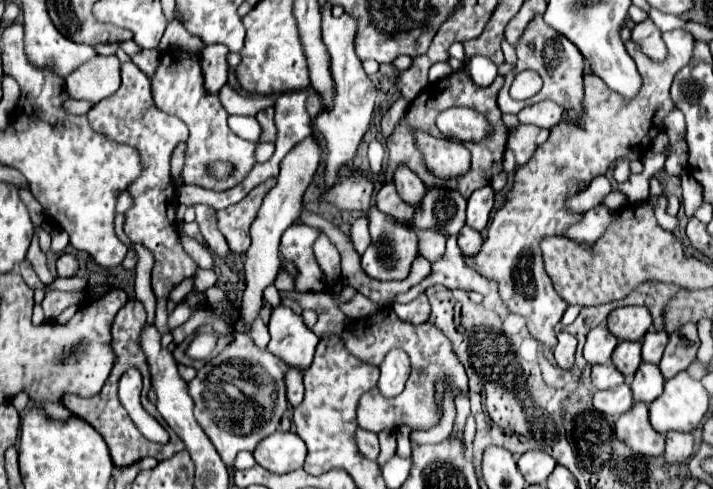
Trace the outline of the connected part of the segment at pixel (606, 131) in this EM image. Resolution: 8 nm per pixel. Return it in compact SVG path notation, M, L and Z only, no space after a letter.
M669 30L669 58L665 64L653 64L647 56L641 56L641 48L637 44L633 41L625 43L629 56L639 66L643 78L641 92L633 104L623 104L621 98L607 88L597 75L584 75L583 118L575 124L563 118L551 128L549 140L535 150L533 158L525 166L519 166L515 186L507 194L505 206L493 216L481 250L473 256L465 256L465 262L471 268L477 268L477 272L483 276L497 280L499 294L507 302L509 310L525 316L529 332L545 346L555 346L557 338L553 326L561 320L567 304L561 300L561 296L557 296L549 276L543 272L539 242L543 236L559 236L565 226L581 220L581 216L569 216L563 206L565 198L577 192L579 180L591 180L605 174L611 162L627 156L627 148L631 152L643 150L647 142L659 134L659 130L655 130L655 118L661 116L663 110L677 110L669 96L669 88L675 74L689 64L693 56L693 42L695 40L687 30Z

